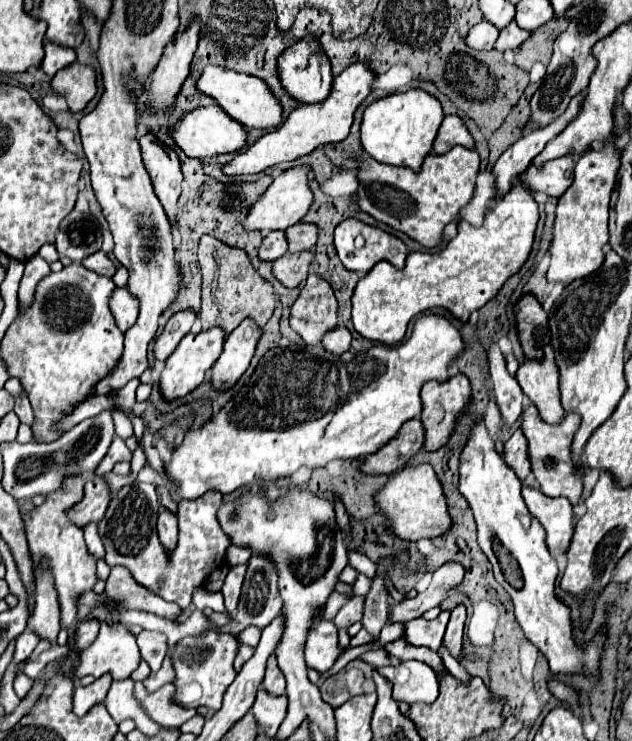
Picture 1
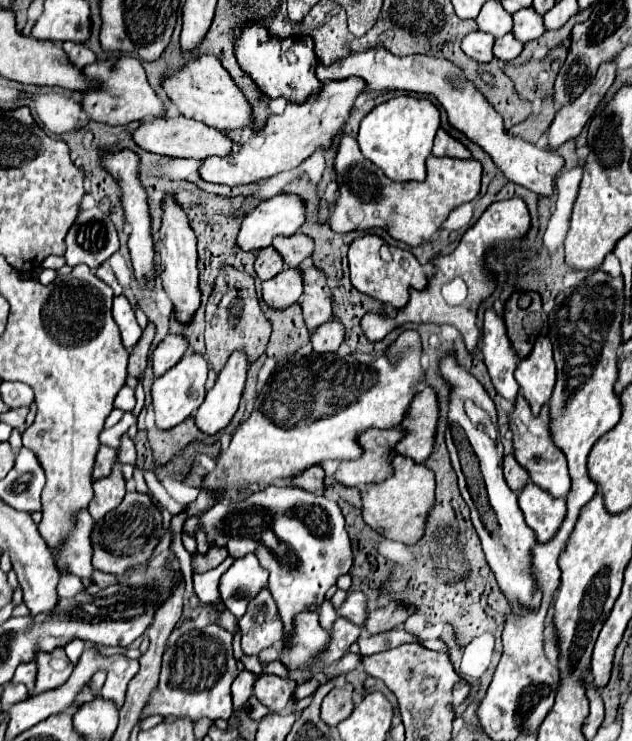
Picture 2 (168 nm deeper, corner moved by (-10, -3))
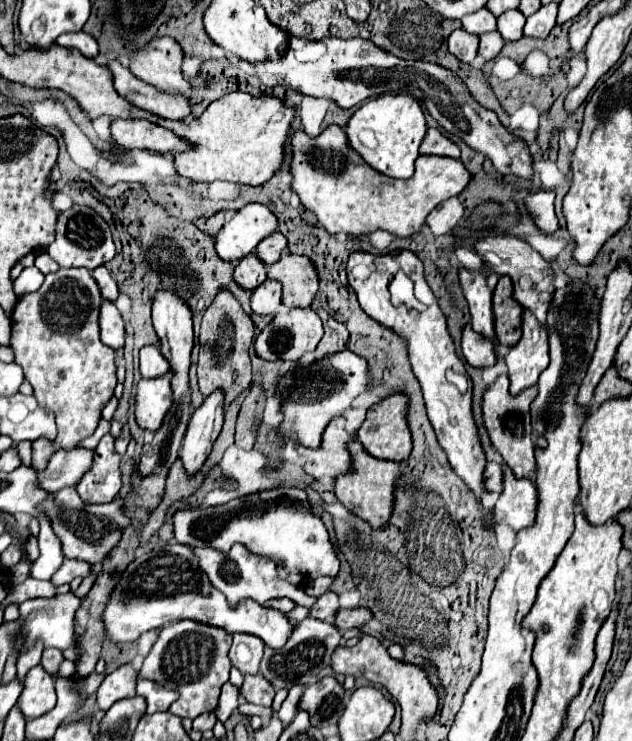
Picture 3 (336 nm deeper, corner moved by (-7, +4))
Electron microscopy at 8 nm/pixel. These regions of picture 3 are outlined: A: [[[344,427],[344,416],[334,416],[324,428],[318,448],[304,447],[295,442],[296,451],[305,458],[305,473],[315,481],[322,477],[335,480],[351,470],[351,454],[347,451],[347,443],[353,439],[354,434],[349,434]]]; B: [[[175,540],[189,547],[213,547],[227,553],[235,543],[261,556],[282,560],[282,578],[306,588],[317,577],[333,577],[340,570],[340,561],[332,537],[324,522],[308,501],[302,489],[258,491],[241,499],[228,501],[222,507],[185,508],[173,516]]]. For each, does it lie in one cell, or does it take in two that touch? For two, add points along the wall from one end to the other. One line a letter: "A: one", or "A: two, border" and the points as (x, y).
A: one
B: one

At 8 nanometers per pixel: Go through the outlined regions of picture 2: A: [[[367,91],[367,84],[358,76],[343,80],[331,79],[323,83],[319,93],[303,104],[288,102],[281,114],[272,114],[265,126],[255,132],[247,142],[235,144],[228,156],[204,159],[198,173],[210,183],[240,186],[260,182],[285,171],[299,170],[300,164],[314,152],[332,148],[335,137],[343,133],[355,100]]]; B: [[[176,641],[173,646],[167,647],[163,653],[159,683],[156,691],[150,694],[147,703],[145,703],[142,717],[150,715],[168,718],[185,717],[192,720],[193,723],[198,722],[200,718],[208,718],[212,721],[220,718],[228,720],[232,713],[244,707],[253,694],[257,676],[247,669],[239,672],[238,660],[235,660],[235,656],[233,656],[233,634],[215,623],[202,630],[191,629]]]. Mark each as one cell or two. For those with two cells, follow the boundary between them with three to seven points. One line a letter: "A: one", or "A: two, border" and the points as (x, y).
A: one
B: two, border (239, 672), (230, 686), (232, 707), (235, 711)

